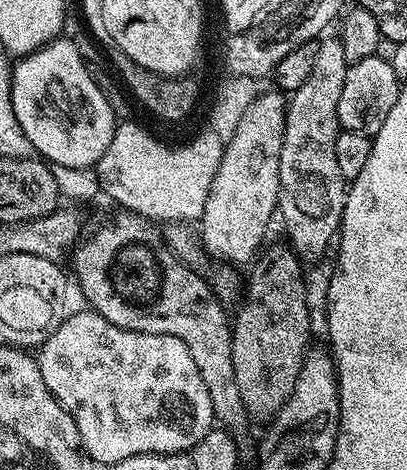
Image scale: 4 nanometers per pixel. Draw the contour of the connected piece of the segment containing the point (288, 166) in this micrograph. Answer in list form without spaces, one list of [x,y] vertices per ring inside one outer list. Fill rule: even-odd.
[[[338,36],[321,37],[318,41],[318,53],[314,59],[314,69],[310,71],[306,84],[291,91],[286,102],[284,115],[284,135],[280,153],[280,205],[278,218],[284,221],[284,230],[288,233],[287,241],[296,252],[301,263],[316,262],[328,250],[328,245],[337,241],[340,221],[344,215],[344,196],[346,179],[338,169],[338,156],[334,153],[334,140],[340,135],[338,120],[338,100],[342,97],[342,84],[346,84],[346,72],[350,63],[342,53],[342,40]]]

